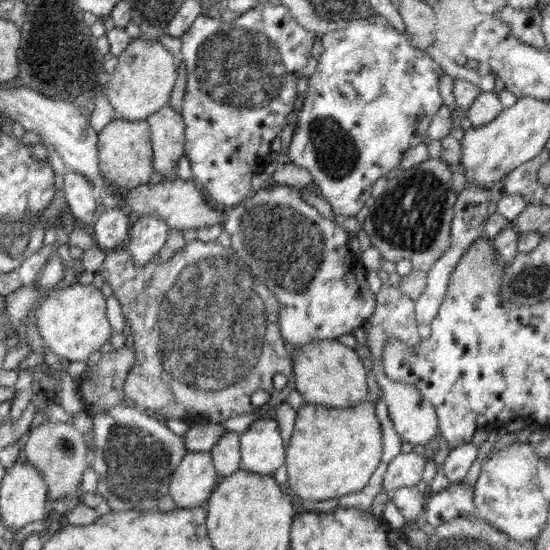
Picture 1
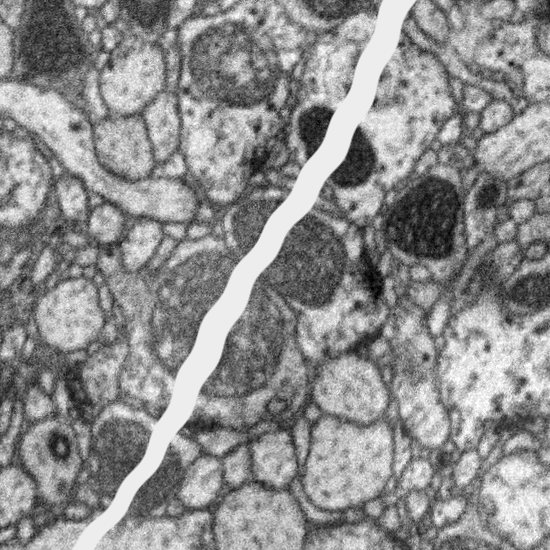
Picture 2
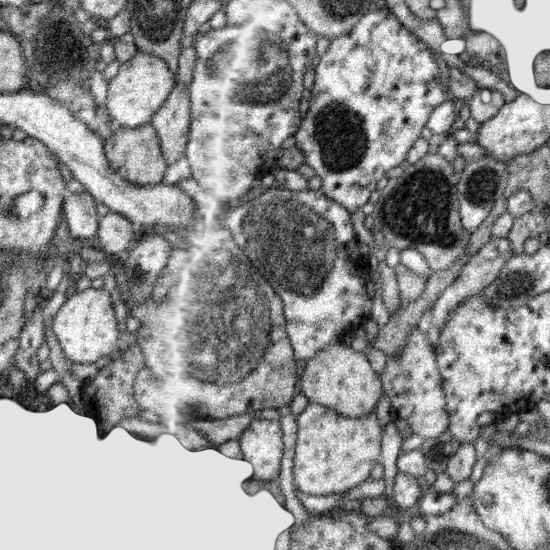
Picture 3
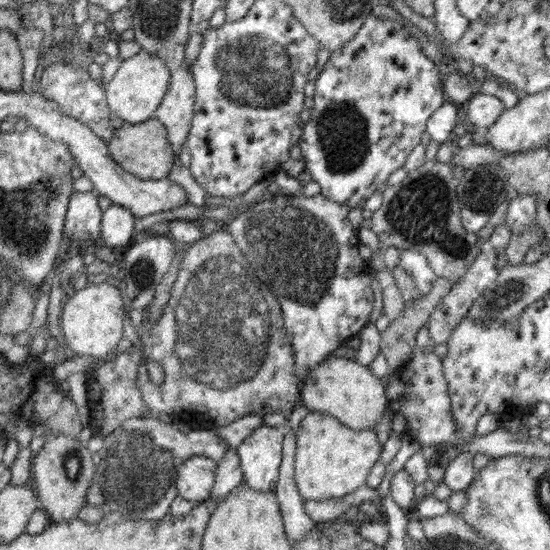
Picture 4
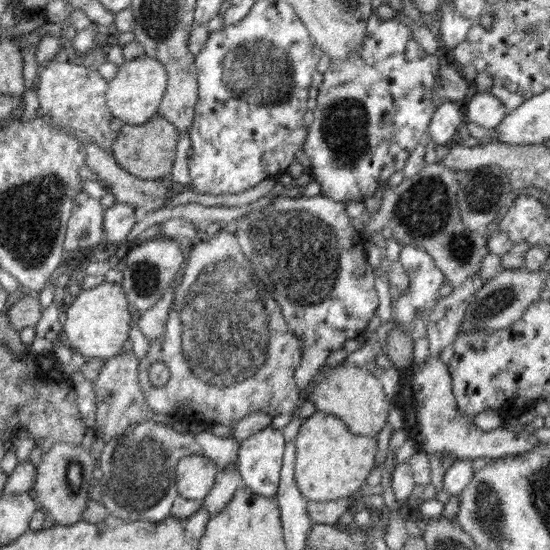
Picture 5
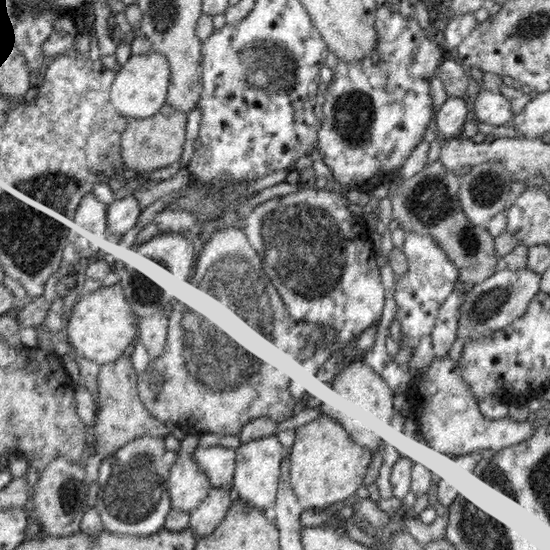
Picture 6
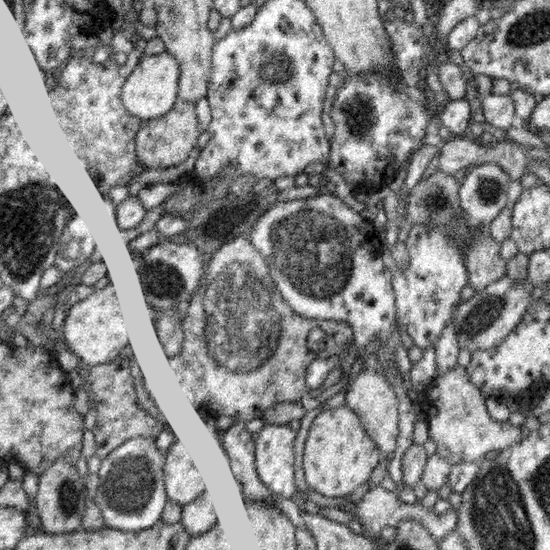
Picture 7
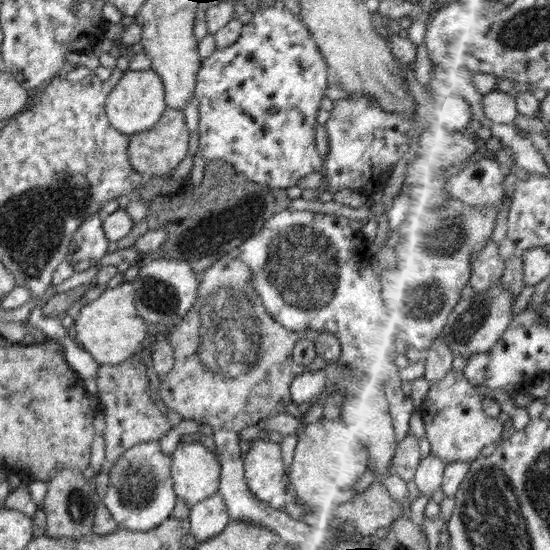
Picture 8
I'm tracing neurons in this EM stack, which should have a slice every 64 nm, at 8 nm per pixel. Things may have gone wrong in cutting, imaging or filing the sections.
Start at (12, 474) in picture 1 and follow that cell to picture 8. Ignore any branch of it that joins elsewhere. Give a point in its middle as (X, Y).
(11, 531)

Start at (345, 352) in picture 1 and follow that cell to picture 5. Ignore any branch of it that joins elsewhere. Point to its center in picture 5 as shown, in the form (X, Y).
(352, 393)

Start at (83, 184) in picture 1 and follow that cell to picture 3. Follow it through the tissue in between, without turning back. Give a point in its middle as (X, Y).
(80, 210)

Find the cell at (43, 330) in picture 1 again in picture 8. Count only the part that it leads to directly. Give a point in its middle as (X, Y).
(110, 330)

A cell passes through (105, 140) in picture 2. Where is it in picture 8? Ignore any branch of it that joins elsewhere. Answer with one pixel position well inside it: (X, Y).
(159, 152)

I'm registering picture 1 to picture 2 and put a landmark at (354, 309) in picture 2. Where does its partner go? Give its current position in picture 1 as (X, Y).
(340, 300)

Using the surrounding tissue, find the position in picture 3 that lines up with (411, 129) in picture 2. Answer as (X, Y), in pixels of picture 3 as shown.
(401, 117)

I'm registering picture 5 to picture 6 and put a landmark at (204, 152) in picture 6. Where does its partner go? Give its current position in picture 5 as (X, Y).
(199, 161)

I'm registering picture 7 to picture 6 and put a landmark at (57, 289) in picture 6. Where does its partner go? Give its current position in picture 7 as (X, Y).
(47, 293)

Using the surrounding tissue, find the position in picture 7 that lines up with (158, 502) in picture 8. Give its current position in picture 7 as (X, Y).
(149, 502)

